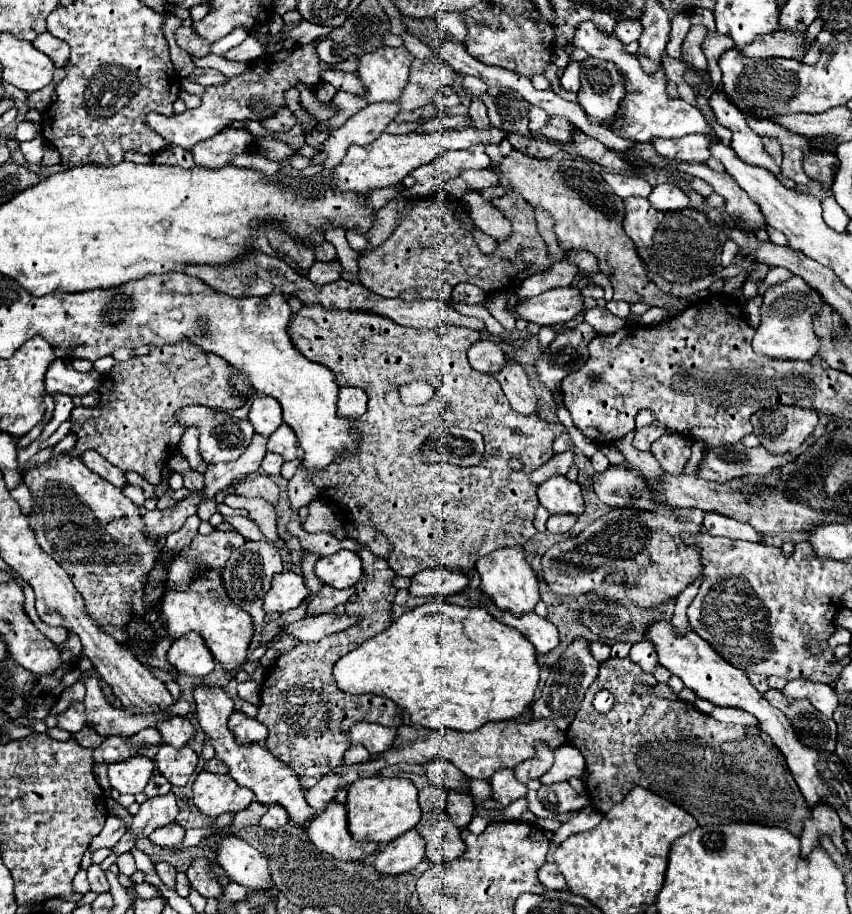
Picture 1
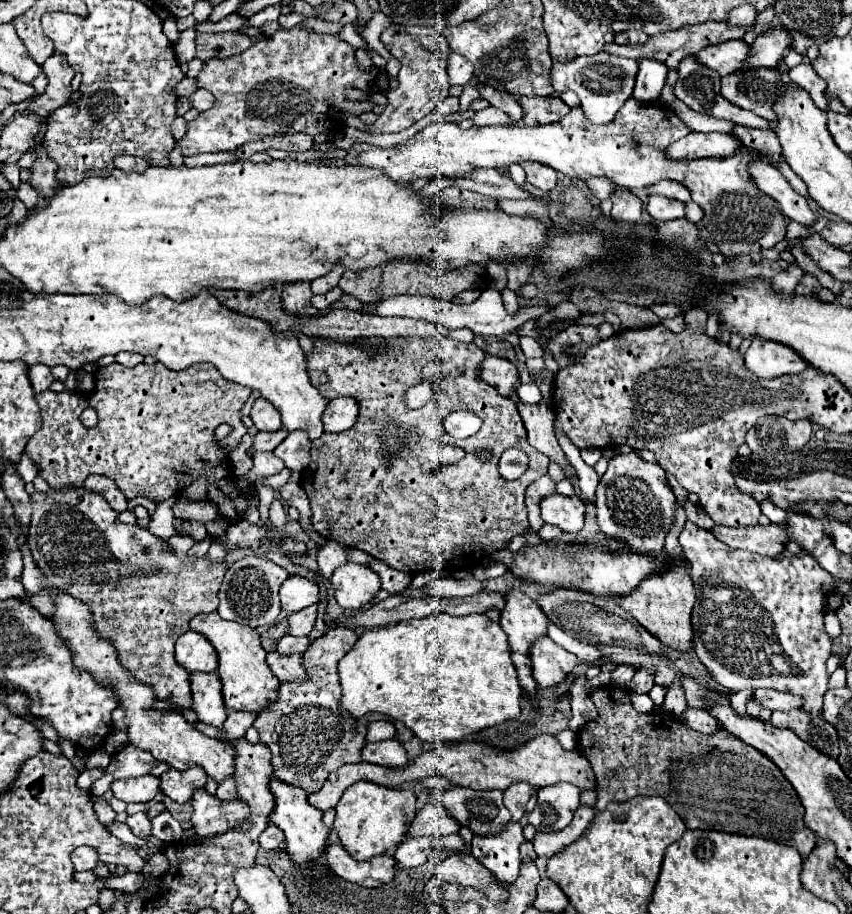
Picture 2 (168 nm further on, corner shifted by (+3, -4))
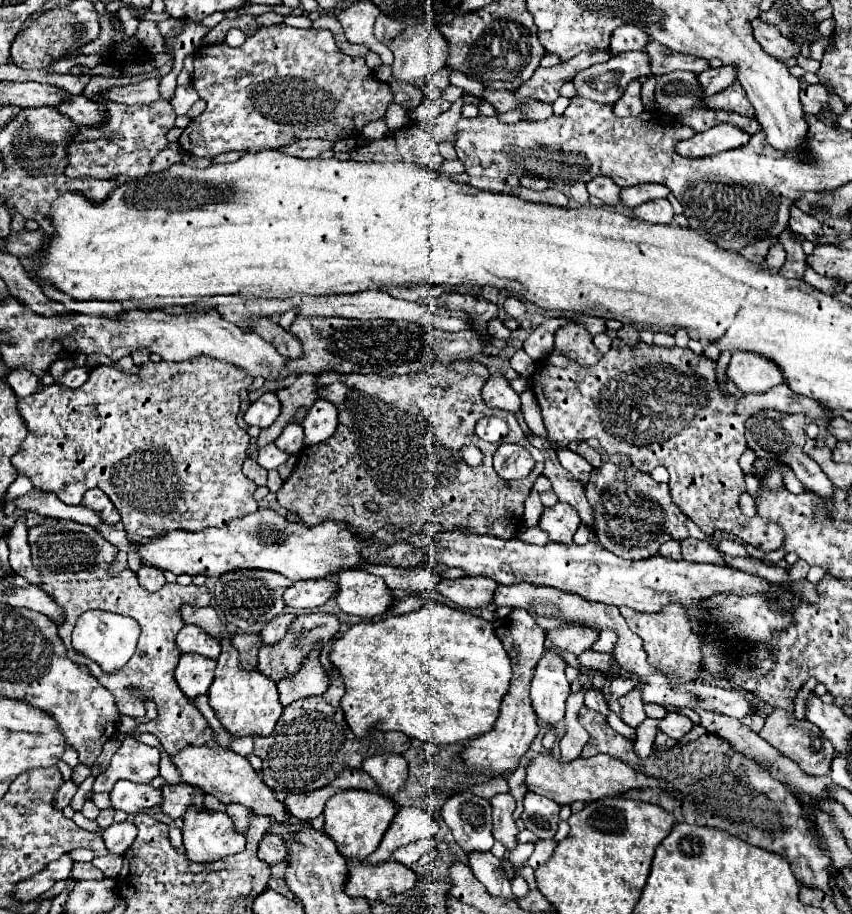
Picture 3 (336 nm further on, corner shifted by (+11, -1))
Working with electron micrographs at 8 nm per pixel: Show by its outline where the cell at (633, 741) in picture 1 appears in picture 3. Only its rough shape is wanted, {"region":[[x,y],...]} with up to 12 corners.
{"region":[[583,706],[583,758],[609,754],[667,780],[623,796],[789,860],[833,896],[831,860],[801,800],[727,740],[633,752]]}

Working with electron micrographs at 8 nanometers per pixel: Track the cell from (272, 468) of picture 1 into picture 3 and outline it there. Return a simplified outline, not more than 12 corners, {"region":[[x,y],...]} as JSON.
{"region":[[275,444],[263,446],[257,454],[265,470],[279,468],[289,454]]}

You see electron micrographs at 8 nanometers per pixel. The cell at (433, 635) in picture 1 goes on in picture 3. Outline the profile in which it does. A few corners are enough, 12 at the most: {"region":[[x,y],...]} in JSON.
{"region":[[443,604],[353,624],[329,662],[355,736],[455,744],[513,678]]}

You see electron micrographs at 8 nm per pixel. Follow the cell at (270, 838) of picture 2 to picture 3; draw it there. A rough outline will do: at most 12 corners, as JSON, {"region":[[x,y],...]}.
{"region":[[265,834],[259,860],[279,864],[287,858],[281,836]]}

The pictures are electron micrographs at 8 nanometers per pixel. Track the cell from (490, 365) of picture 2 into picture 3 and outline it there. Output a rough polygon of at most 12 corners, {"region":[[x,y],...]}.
{"region":[[501,374],[485,382],[483,402],[517,414],[521,400]]}

